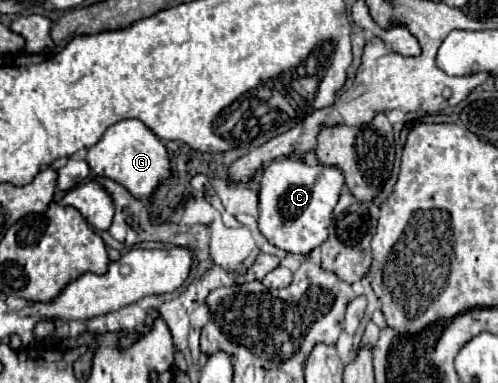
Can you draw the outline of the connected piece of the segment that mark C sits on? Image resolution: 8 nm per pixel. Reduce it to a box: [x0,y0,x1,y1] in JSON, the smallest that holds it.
[258,157,344,255]

